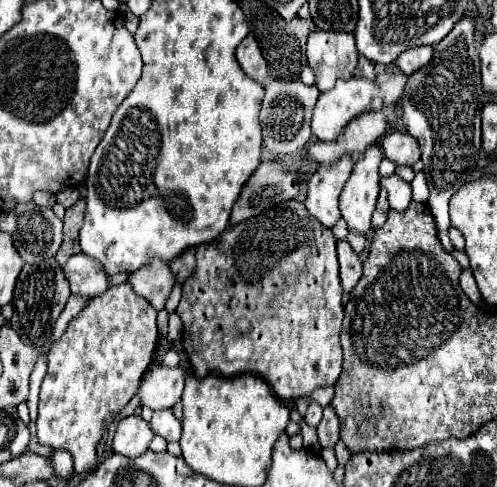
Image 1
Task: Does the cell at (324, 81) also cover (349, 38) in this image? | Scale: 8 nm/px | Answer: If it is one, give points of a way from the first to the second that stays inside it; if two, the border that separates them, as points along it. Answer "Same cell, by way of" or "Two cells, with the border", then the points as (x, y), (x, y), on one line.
Same cell, by way of (333, 71)

